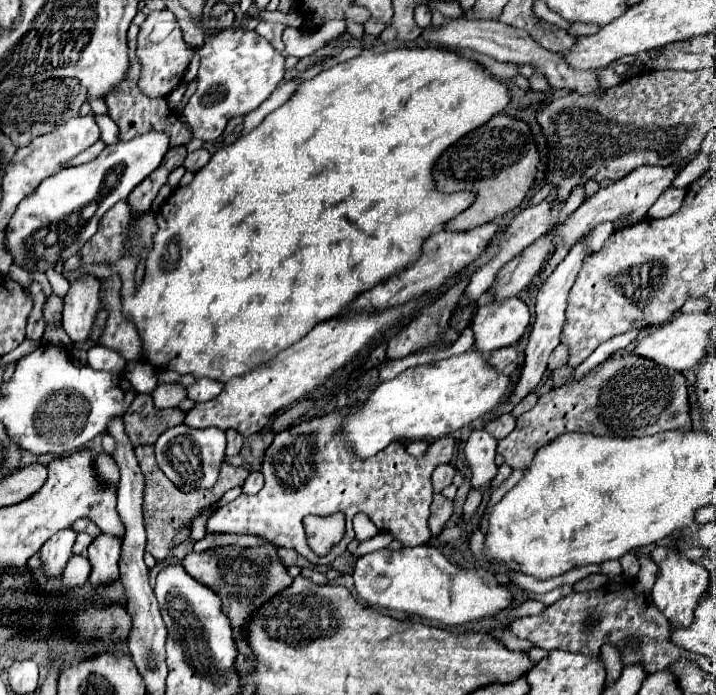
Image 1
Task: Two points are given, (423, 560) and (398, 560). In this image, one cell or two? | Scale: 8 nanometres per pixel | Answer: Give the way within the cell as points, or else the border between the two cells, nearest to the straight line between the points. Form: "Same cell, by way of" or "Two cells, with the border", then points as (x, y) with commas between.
Same cell, by way of (409, 564)

